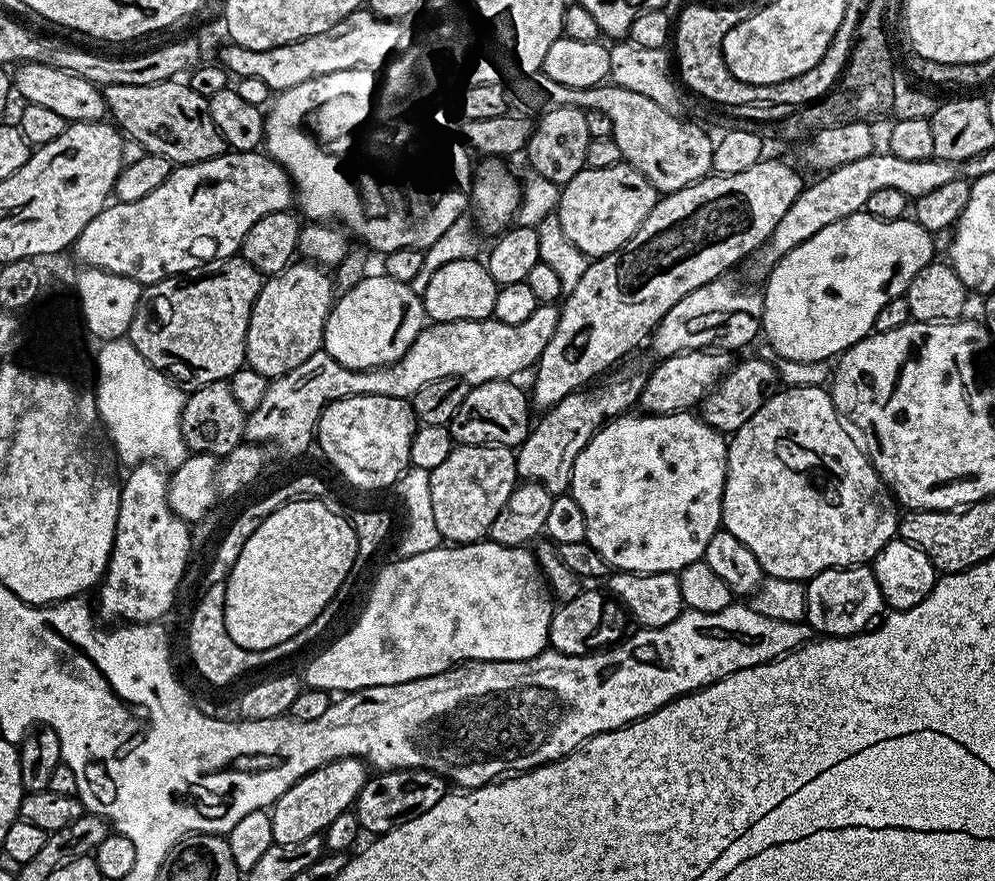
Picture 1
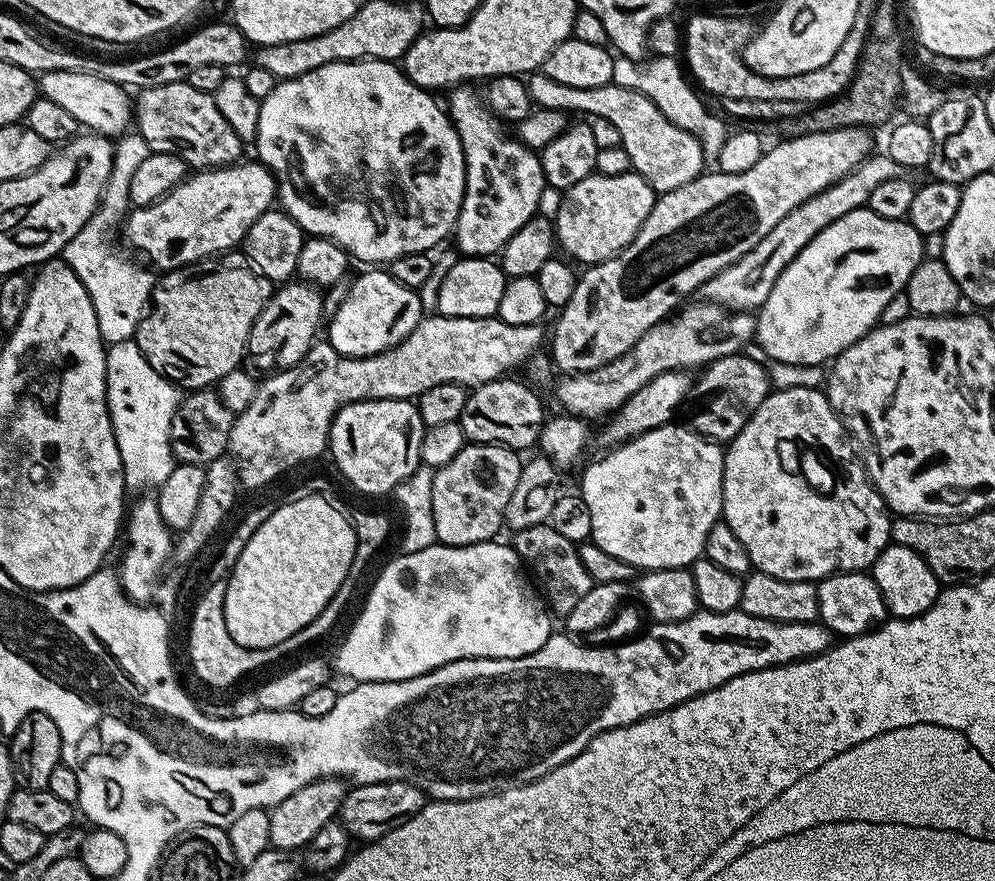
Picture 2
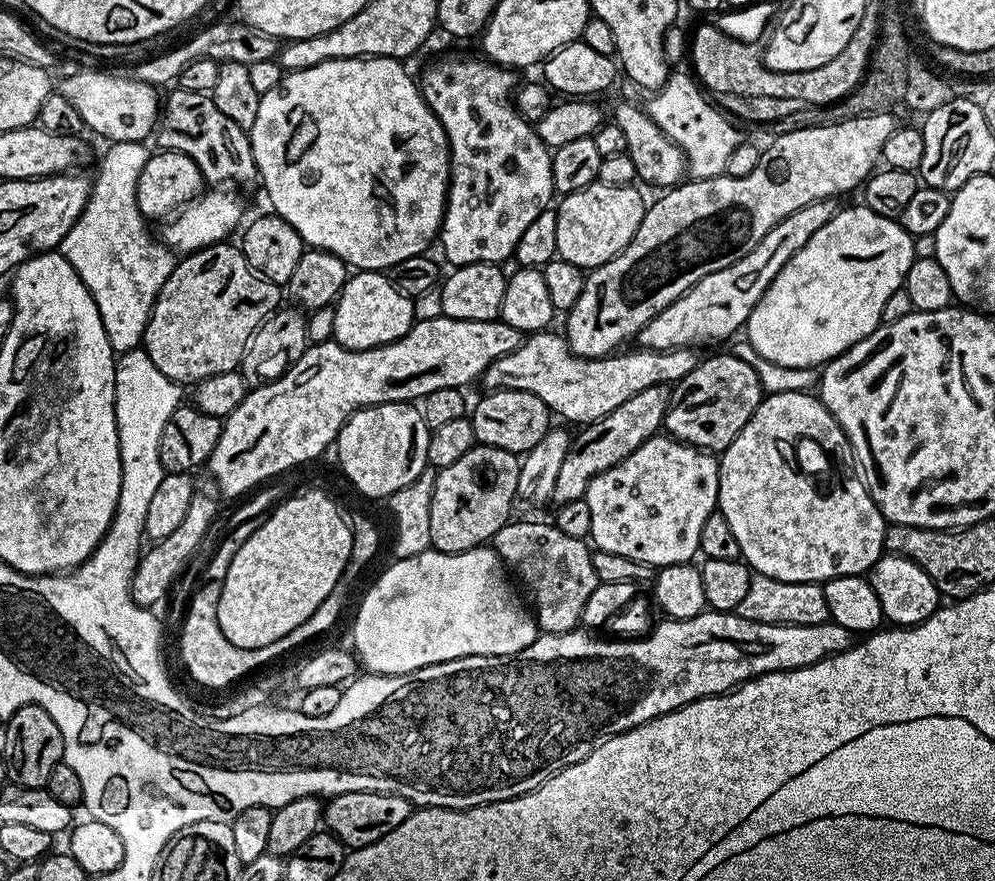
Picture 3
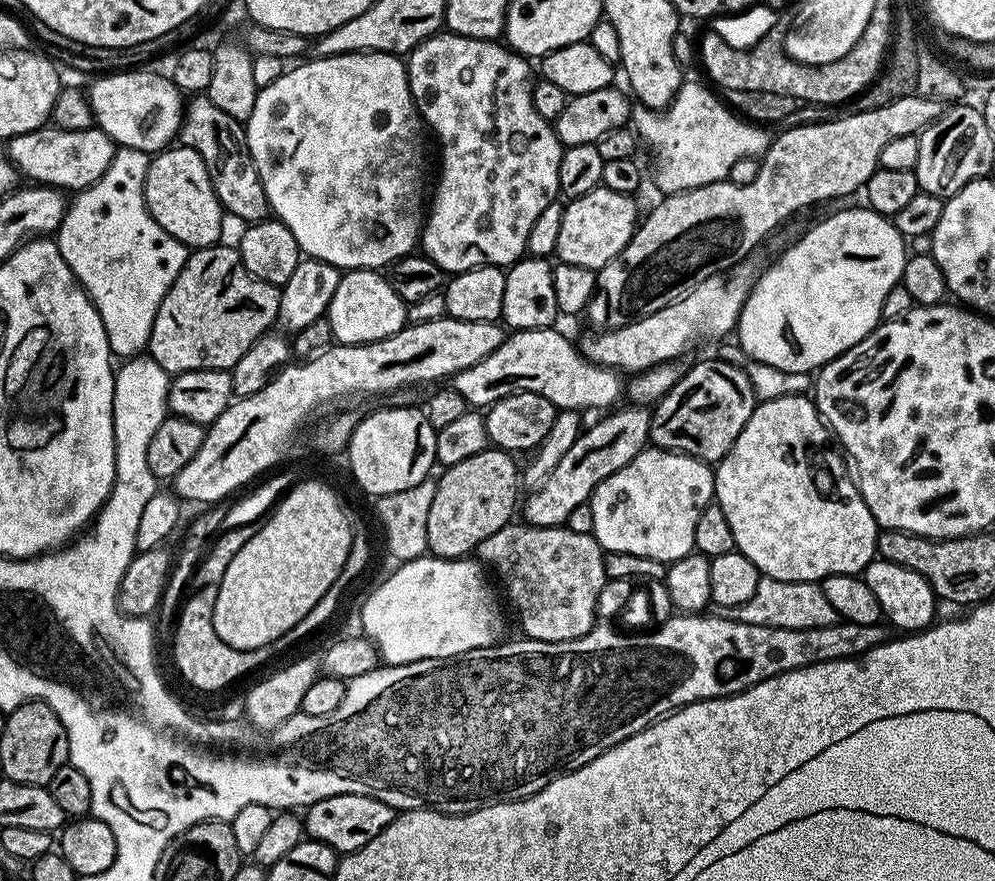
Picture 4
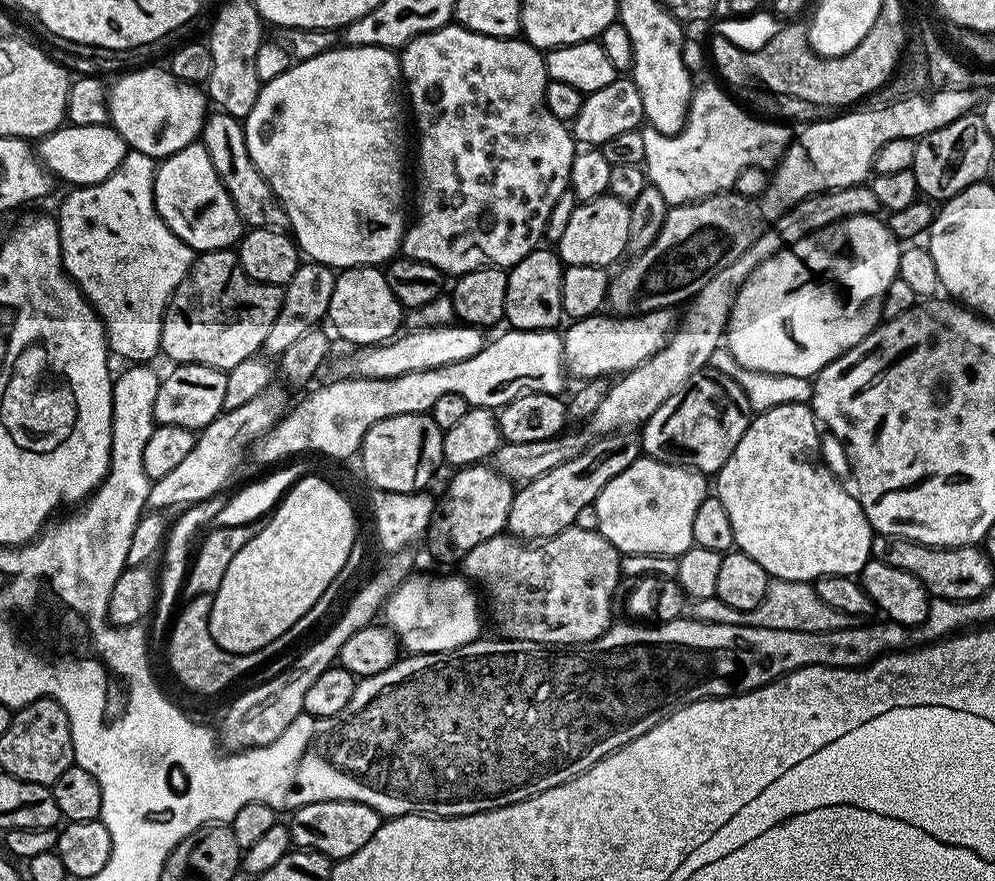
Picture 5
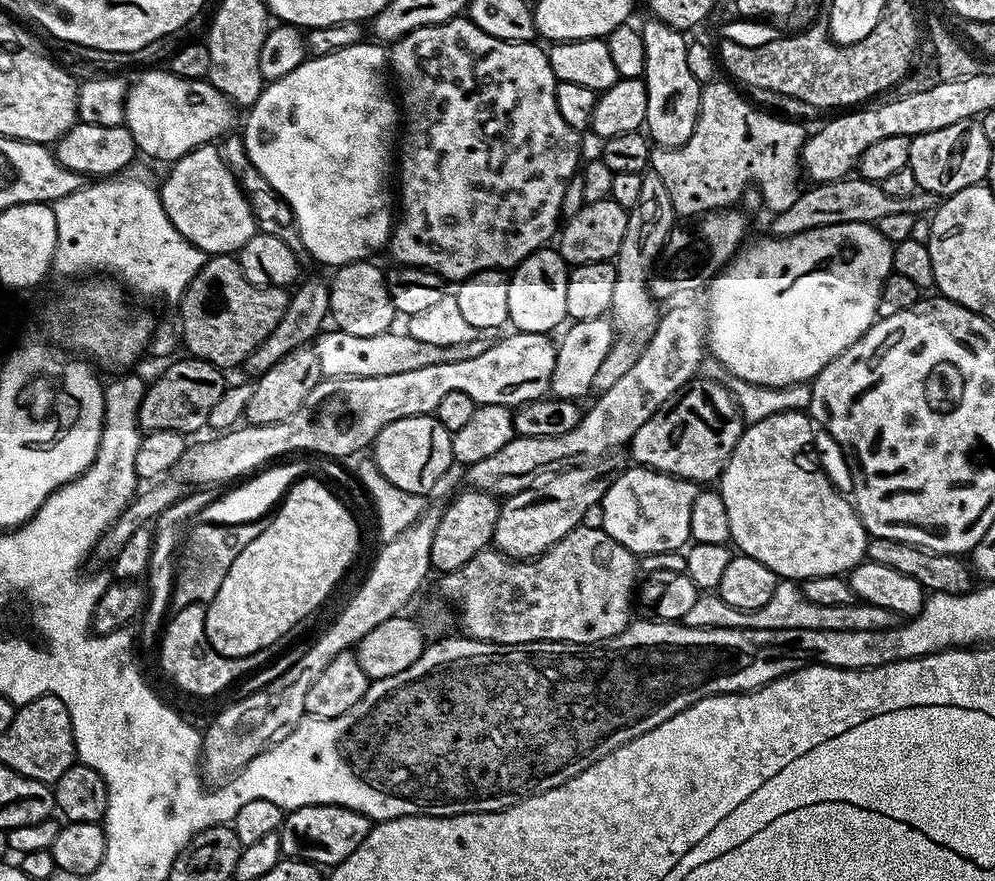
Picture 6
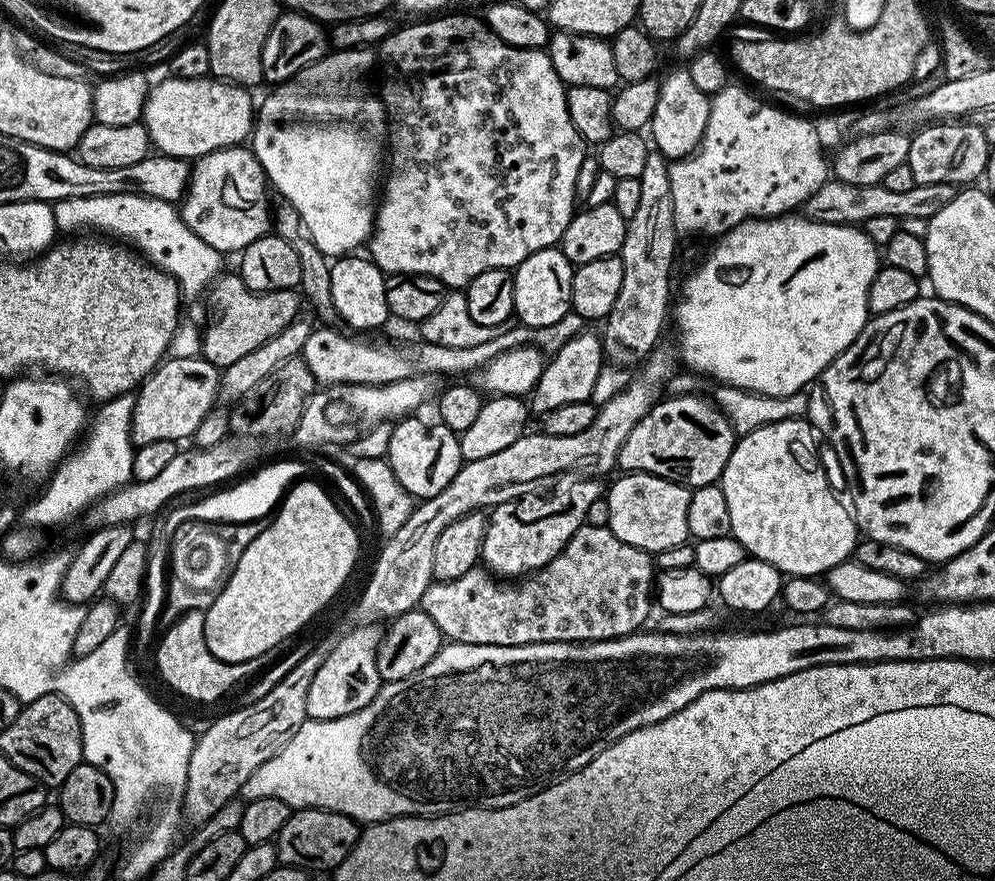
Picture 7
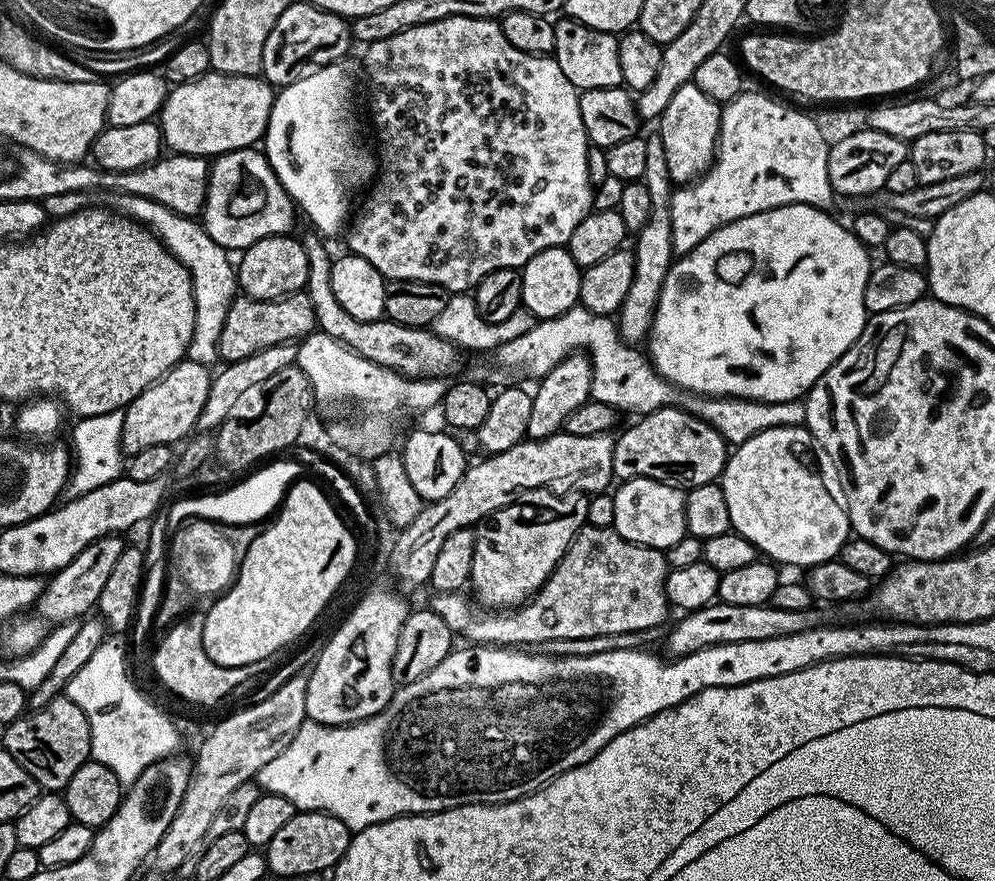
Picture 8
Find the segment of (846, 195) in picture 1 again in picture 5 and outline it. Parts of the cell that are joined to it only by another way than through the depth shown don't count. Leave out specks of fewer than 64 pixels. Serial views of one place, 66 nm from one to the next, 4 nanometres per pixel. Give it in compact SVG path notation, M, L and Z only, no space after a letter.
M659 308L653 312L645 312L638 316L622 316L619 317L615 314L597 314L591 316L590 318L582 318L581 320L571 321L567 326L568 329L563 329L562 335L564 338L564 367L566 369L567 375L569 377L577 376L580 382L590 381L596 377L599 377L601 374L611 374L610 372L616 372L615 374L625 374L631 371L632 368L638 367L639 364L646 362L647 359L651 358L652 355L658 354L664 346L667 345L669 336L673 333L674 329L678 324L678 316L675 316L675 311L672 308Z

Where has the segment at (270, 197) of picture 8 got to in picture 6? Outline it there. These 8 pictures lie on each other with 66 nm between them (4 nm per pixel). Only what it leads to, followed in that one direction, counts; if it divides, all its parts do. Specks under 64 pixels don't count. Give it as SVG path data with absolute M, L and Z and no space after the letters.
M215 143L203 144L180 157L169 168L172 169L158 191L162 206L178 234L206 254L227 256L239 253L245 234L255 233L258 225L247 195L242 191L236 173L224 163L219 147Z

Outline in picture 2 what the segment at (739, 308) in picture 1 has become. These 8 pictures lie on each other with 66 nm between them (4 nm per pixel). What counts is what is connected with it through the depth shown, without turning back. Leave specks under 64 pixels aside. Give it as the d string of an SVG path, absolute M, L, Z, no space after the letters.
M689 303L671 318L665 318L646 330L646 334L642 334L640 341L626 350L622 358L614 358L614 362L598 370L565 375L564 381L556 388L556 396L564 407L561 409L581 418L607 417L622 407L634 390L642 390L650 378L677 370L703 369L718 358L737 355L756 340L756 316L752 312L729 312L719 304L699 303Z

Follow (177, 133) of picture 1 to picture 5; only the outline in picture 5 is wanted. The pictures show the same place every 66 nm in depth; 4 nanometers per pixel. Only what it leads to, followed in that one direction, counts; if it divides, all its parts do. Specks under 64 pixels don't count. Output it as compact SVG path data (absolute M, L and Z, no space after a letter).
M216 110L205 119L202 129L202 143L206 154L210 154L210 162L226 188L234 206L238 210L241 221L249 229L265 228L275 232L288 232L290 225L288 215L280 199L272 193L272 187L262 178L262 174L254 166L250 158L250 150L246 146L246 134L243 123L237 117Z

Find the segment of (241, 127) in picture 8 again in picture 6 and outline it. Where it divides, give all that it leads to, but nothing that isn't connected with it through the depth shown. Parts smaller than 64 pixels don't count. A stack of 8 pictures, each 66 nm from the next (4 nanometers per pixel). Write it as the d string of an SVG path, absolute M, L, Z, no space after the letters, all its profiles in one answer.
M160 70L145 71L148 73L137 84L133 83L129 87L128 99L124 101L124 124L130 130L132 143L141 153L145 152L156 160L175 162L190 150L219 141L235 129L232 127L236 124L237 109L207 79L187 80L178 78L167 70L156 71Z

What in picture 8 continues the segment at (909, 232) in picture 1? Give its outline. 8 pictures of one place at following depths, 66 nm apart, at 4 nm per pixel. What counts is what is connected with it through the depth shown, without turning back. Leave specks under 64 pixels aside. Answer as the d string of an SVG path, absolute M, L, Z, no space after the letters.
M808 204L783 205L781 208L750 214L714 230L689 254L673 259L665 274L652 326L647 334L646 355L659 376L665 376L672 384L687 392L699 392L701 396L737 396L743 400L762 402L786 402L807 397L808 391L830 370L830 366L862 334L868 325L869 312L864 305L866 282L872 273L873 261L868 261L869 249L852 233L851 227L839 224L832 216L827 216L823 207Z

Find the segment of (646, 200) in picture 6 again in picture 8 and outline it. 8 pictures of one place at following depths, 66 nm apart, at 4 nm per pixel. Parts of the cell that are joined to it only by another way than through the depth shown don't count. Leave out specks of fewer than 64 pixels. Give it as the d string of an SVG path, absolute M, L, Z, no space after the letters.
M648 134L645 137L646 159L643 183L648 192L648 214L643 227L636 233L636 246L632 248L634 278L630 288L623 298L620 311L616 314L617 334L625 343L631 346L641 345L652 326L653 314L656 310L657 298L660 293L665 274L674 257L671 250L671 228L669 202L672 193L672 181L666 166L666 156L663 137L659 134Z

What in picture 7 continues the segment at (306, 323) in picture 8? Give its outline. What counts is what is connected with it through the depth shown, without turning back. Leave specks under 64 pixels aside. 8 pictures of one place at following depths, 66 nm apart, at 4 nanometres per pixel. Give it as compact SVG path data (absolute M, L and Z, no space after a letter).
M239 274L217 276L207 289L207 296L208 325L202 328L202 355L221 370L234 366L250 350L258 350L262 342L270 342L274 334L282 334L302 312L302 296L297 289L252 292Z

